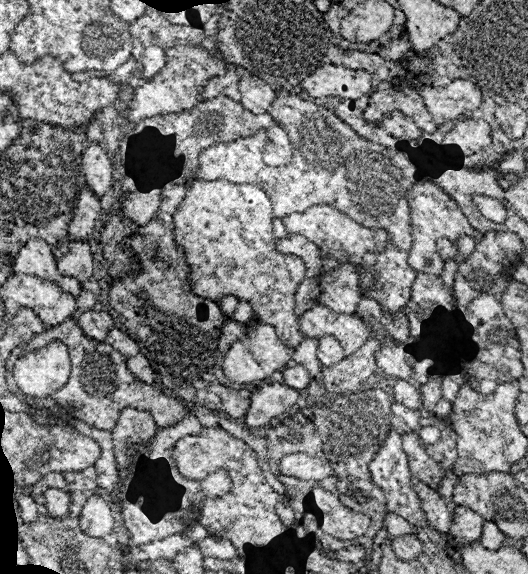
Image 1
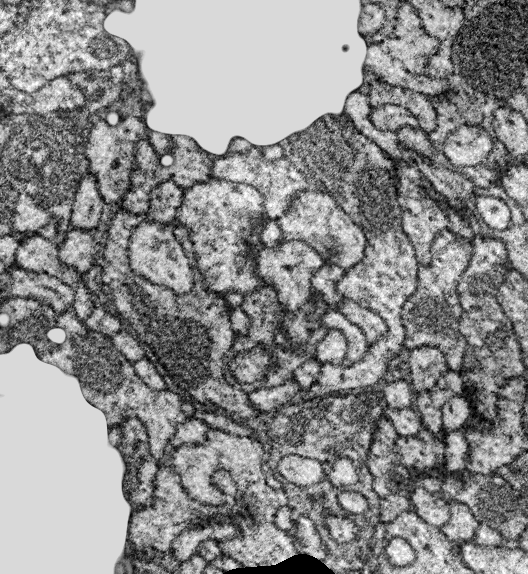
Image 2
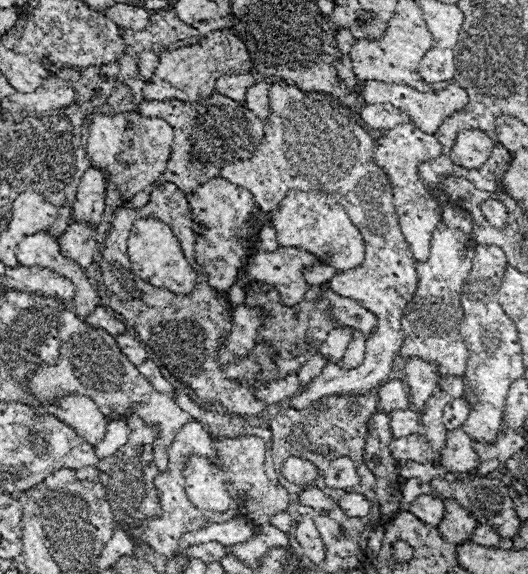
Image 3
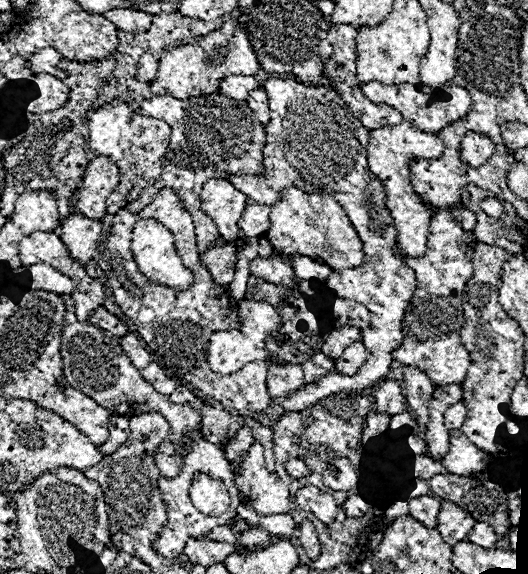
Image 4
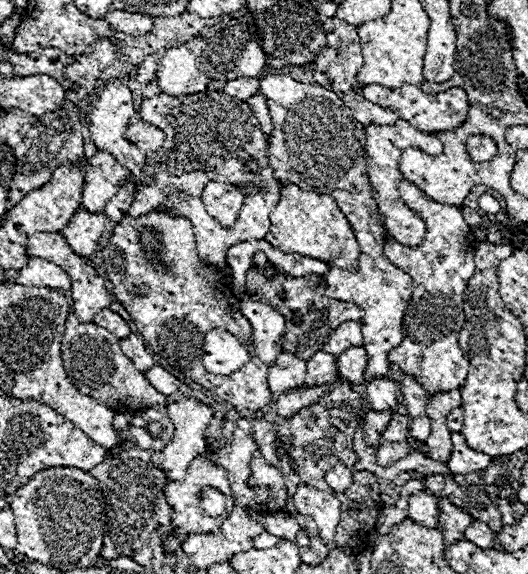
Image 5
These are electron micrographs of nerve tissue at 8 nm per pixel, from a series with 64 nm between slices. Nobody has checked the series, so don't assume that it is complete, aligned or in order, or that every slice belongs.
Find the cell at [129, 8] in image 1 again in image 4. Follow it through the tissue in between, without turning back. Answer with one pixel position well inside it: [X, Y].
[132, 21]

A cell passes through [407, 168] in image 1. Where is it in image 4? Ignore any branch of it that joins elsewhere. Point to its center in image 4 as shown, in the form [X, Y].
[313, 144]

